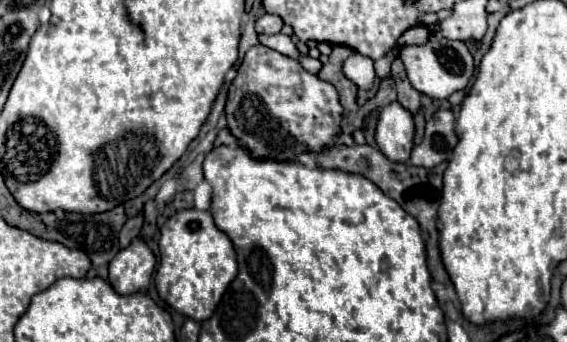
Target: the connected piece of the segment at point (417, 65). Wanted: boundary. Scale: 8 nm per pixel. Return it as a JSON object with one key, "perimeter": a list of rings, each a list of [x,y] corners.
{"perimeter":[[[447,38],[429,40],[421,46],[407,46],[401,50],[399,56],[405,64],[411,86],[417,92],[421,92],[433,100],[445,100],[445,98],[449,98],[449,94],[463,90],[475,68],[469,48],[459,40],[447,40]]]}

